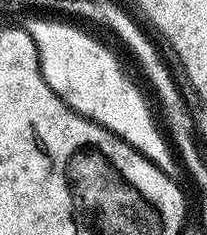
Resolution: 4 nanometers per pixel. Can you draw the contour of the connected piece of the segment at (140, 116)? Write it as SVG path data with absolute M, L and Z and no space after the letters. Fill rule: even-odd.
M28 19L22 23L22 30L34 41L36 52L40 54L44 80L50 85L50 89L54 89L54 93L58 93L58 97L62 97L66 106L74 108L87 119L101 123L119 139L125 139L158 169L170 176L177 174L177 156L166 142L154 118L153 108L148 108L143 93L128 80L119 61L98 40L91 39L86 32L79 31L68 23L55 23L52 19Z

